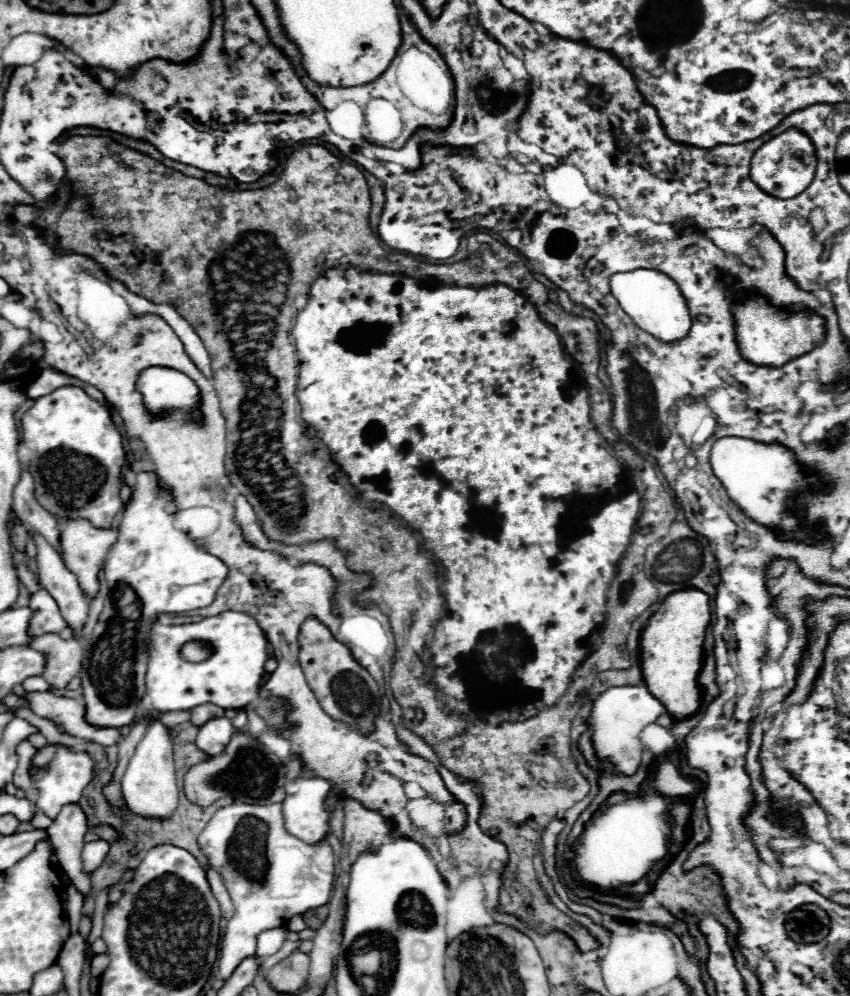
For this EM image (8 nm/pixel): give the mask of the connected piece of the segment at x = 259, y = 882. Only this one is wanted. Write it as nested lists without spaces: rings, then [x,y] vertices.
[[[231,804],[217,810],[199,836],[199,848],[207,856],[209,866],[221,874],[227,892],[231,896],[231,902],[235,906],[235,916],[227,922],[227,930],[221,944],[219,976],[223,980],[231,976],[231,972],[237,968],[237,964],[243,958],[255,954],[255,942],[261,932],[285,926],[289,922],[289,914],[293,918],[297,914],[303,914],[307,910],[319,908],[329,902],[333,888],[333,872],[335,872],[333,850],[325,840],[321,840],[321,844],[305,844],[303,840],[297,840],[295,836],[285,832],[281,804],[269,804],[269,806]]]

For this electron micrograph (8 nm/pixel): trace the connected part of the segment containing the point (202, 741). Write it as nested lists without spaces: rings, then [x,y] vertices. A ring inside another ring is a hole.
[[[213,718],[213,720],[207,720],[201,728],[199,728],[199,734],[197,734],[197,748],[201,748],[205,754],[209,756],[215,756],[219,754],[227,744],[229,744],[229,738],[231,738],[231,732],[233,732],[233,724],[229,718]]]

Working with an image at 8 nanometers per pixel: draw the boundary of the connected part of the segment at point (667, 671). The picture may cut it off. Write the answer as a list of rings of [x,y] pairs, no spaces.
[[[689,588],[689,590],[677,590],[671,592],[659,610],[649,618],[647,626],[641,632],[641,672],[643,672],[643,682],[649,688],[661,704],[665,704],[665,710],[675,718],[687,718],[693,716],[699,708],[699,684],[697,684],[697,674],[701,670],[701,652],[703,652],[703,640],[705,640],[705,628],[711,620],[711,606],[709,606],[709,596],[701,590]]]

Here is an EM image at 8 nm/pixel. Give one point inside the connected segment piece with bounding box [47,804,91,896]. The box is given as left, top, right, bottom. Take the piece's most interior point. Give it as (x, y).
(66, 833)

